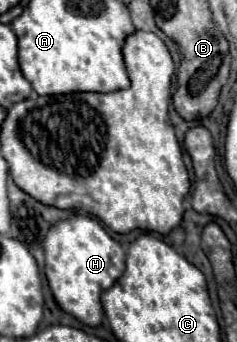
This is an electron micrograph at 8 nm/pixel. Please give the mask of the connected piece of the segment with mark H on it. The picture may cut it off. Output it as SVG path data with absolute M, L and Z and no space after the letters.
M75 214L51 226L45 238L45 276L57 304L87 326L99 326L103 318L101 292L111 288L125 270L125 252L103 226L87 216Z

